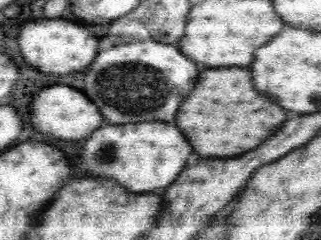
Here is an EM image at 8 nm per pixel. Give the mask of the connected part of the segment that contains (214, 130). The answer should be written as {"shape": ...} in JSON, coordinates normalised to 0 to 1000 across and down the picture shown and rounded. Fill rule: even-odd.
{"shape":[[[766,279],[717,288],[648,288],[623,313],[611,371],[579,404],[555,463],[555,529],[598,596],[604,629],[636,654],[704,654],[766,638],[835,571],[847,571],[866,529],[891,504],[891,471],[872,438],[798,379],[785,338],[785,296]],[[717,429],[717,438],[667,438]]]}

